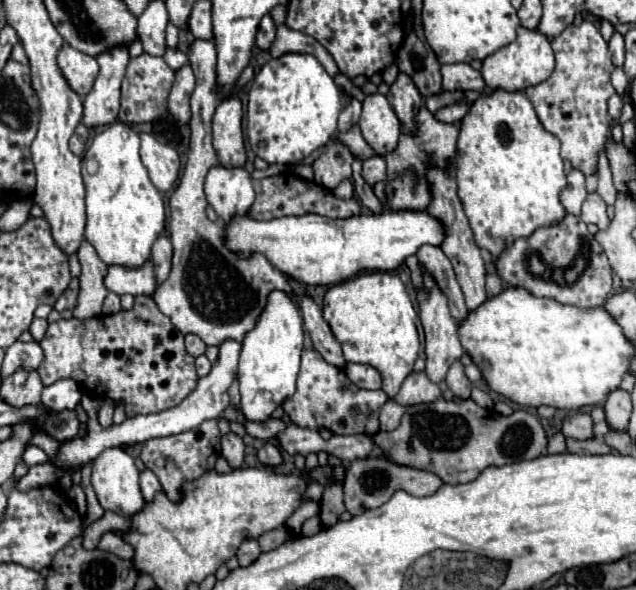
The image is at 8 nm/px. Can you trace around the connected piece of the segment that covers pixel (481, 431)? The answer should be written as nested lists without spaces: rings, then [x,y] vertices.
[[[445,401],[413,405],[405,411],[403,423],[389,433],[379,431],[373,443],[383,449],[389,461],[413,469],[433,471],[443,483],[459,485],[473,481],[489,465],[509,465],[535,459],[545,453],[547,437],[539,419],[527,411],[515,411],[509,417],[483,409],[475,401]]]

